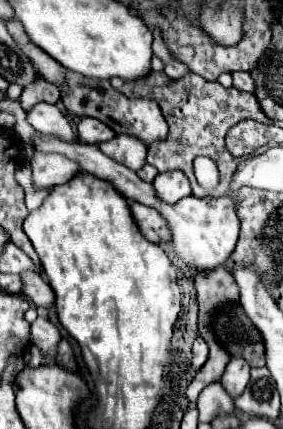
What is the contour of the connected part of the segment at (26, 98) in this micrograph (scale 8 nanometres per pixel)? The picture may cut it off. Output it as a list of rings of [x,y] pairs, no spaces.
[[[44,79],[32,81],[28,87],[24,87],[24,91],[22,91],[22,95],[20,95],[20,101],[22,101],[24,111],[32,109],[34,103],[38,103],[38,101],[56,103],[58,99],[60,99],[60,89],[56,89],[56,85],[50,85],[50,83],[44,81]]]

